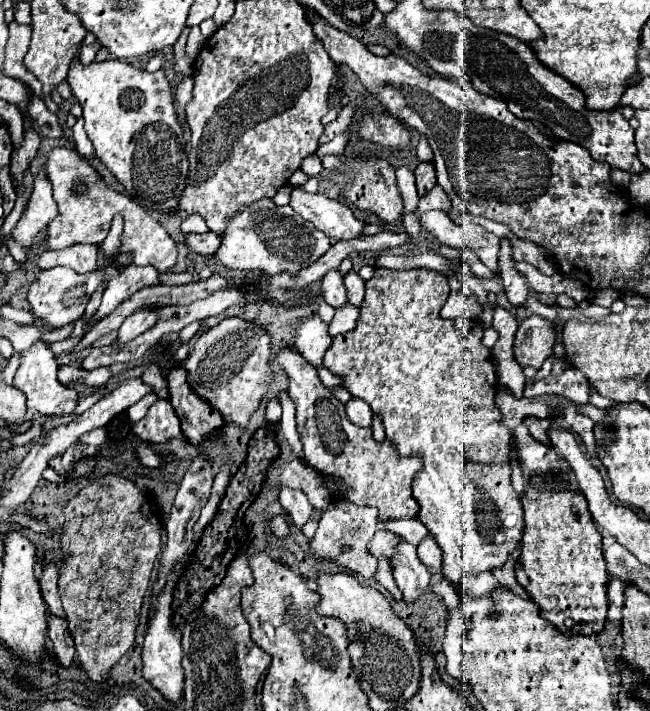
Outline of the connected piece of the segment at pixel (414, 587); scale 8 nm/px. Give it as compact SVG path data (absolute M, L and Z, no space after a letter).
M402 539L402 543L396 547L396 553L392 557L394 565L394 579L404 593L406 603L414 603L422 597L422 593L430 585L432 573L420 565L420 559L416 557L416 547Z

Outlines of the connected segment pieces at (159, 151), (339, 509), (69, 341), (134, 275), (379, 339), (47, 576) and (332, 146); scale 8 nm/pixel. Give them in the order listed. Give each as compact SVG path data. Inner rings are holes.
M74 59L68 71L68 81L74 97L84 109L84 129L94 145L96 157L108 167L108 171L118 179L118 183L122 183L130 197L134 197L134 201L138 201L142 207L150 207L160 213L174 211L186 187L182 177L186 177L188 171L188 157L182 125L174 109L174 93L164 71L160 69L148 73L120 59L110 59L102 63L94 61L88 67L84 67L78 59Z
M338 501L336 505L328 505L318 525L318 531L310 541L310 555L320 561L332 561L344 567L348 573L368 581L376 575L378 569L378 559L366 551L368 541L376 533L376 527L378 527L378 517L376 517L376 509L372 507L358 507L348 501Z
M84 334L77 337L69 337L62 341L49 343L48 346L55 355L68 353L74 346L78 344L78 342L83 338L83 336Z
M130 265L130 267L122 269L116 277L112 277L106 283L106 289L102 295L102 305L96 311L96 315L92 317L92 321L98 321L98 319L104 319L106 315L110 315L122 301L132 297L136 291L150 287L150 285L156 285L158 275L160 273L156 273L156 269L152 269L152 267Z
M420 267L406 269L406 271L376 269L374 277L370 281L366 281L366 297L364 297L364 305L360 307L360 319L358 319L356 329L350 333L338 335L332 341L332 349L328 349L328 353L324 355L324 367L330 369L334 375L342 375L344 387L352 393L352 397L364 399L372 407L372 413L382 415L384 427L386 427L386 439L392 439L392 443L396 445L400 455L420 455L424 459L424 469L416 475L414 485L412 485L414 499L420 503L418 519L426 525L426 529L430 531L430 535L436 539L438 547L444 553L444 567L442 567L444 579L458 591L460 597L464 597L464 595L468 595L468 587L464 587L464 581L470 575L478 575L478 573L502 567L508 561L510 553L518 547L518 543L522 539L522 531L524 531L524 513L522 513L522 503L510 485L510 473L512 473L510 471L510 437L512 437L512 431L500 423L500 411L496 409L496 403L494 403L498 375L496 375L492 351L482 345L484 328L476 322L473 332L464 335L462 331L456 331L454 321L444 321L440 317L440 309L444 307L448 295L450 295L448 281L438 271L420 269Z
M54 563L44 565L40 589L42 589L42 597L44 597L46 605L48 605L48 613L64 619L66 615L64 615L62 601L60 601L60 593L58 593L58 569L56 569Z
M342 133L342 135L334 137L330 143L326 143L324 147L320 147L320 149L316 151L316 155L318 155L318 157L324 157L324 155L340 155L340 153L344 151L346 143L348 143L348 133Z

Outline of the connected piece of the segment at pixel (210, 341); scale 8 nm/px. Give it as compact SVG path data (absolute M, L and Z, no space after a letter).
M226 317L198 337L192 353L180 365L186 369L188 385L198 397L212 403L224 419L230 419L240 429L246 429L252 413L260 407L260 401L274 379L270 369L270 347L270 333L262 325L240 317Z

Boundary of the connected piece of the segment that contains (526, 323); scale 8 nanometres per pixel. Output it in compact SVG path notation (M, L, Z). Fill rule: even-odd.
M530 315L524 319L516 331L514 339L514 359L520 365L528 365L540 369L546 357L552 355L552 347L556 341L554 323L546 321L538 315Z

